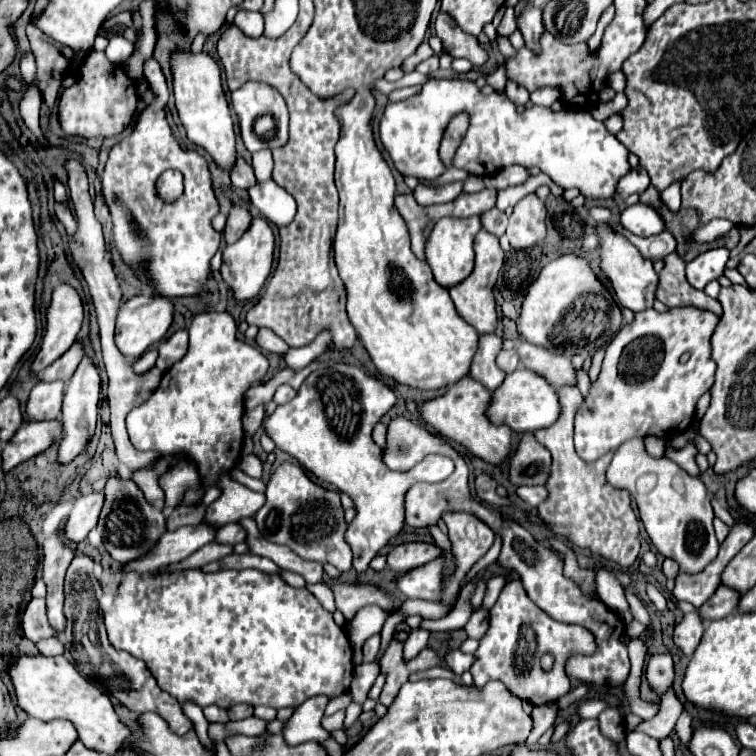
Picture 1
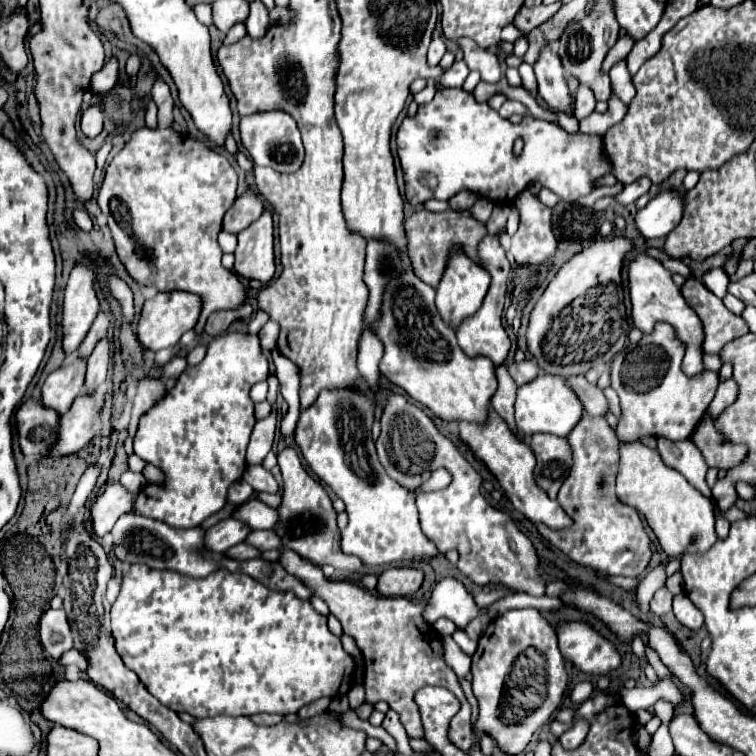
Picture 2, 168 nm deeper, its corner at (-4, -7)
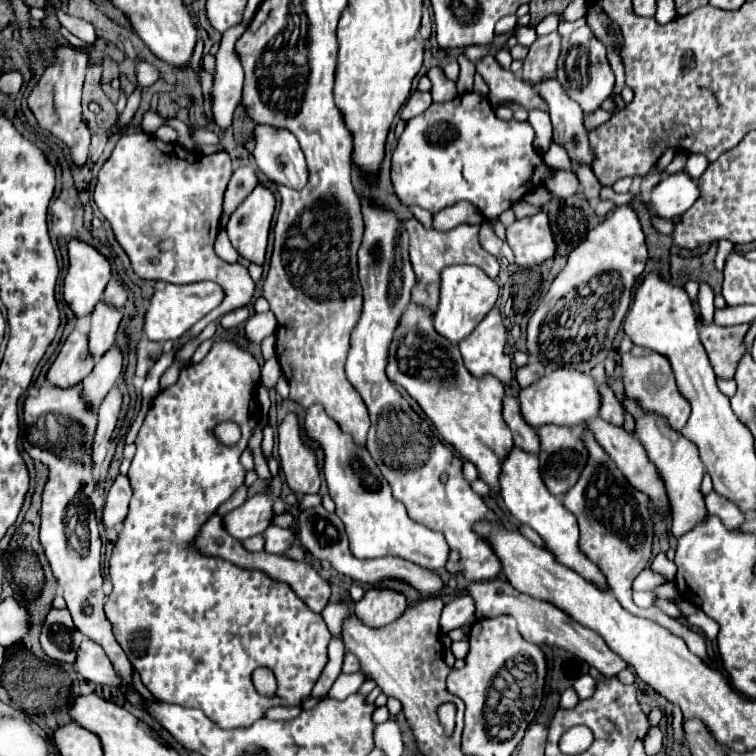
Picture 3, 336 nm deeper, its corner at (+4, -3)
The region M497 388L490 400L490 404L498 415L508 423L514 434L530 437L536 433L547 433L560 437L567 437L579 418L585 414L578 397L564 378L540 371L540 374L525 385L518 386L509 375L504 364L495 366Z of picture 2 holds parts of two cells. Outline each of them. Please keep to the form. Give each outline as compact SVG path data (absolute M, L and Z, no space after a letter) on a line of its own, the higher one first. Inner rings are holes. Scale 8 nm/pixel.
M504 364L495 366L495 374L497 379L497 388L490 400L490 404L498 415L508 423L514 434L517 434L514 417L514 403L517 394L518 385L512 376L509 375L507 367Z
M540 371L540 374L525 385L518 386L514 403L514 417L517 434L530 437L536 433L547 433L567 437L579 418L585 414L578 397L564 378Z

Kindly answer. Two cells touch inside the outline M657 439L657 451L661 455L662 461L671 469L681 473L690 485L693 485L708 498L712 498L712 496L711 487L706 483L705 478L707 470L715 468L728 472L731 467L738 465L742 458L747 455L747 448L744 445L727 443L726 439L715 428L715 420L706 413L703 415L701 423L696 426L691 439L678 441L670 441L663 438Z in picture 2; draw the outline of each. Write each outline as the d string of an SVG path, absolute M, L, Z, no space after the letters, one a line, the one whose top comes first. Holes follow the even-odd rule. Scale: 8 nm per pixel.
M706 413L701 423L696 426L691 441L702 452L703 461L707 463L708 468L723 469L728 472L747 455L747 448L744 445L727 443L715 428L715 420Z
M663 438L658 439L658 454L662 461L671 469L675 469L693 485L700 493L711 496L711 487L706 483L706 472L709 469L703 461L702 452L696 447L691 439L670 441Z

